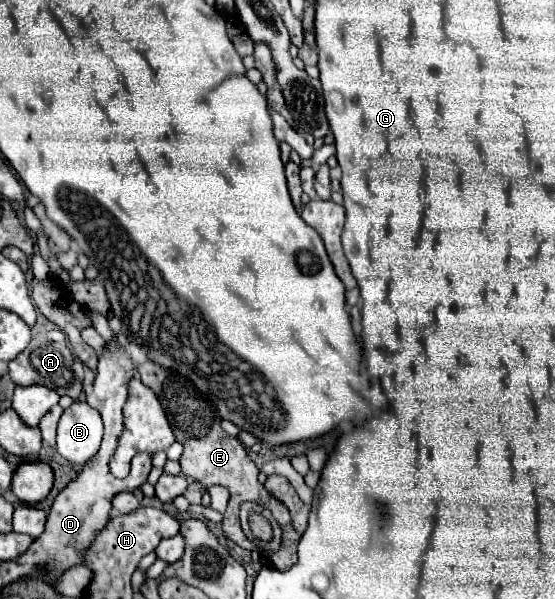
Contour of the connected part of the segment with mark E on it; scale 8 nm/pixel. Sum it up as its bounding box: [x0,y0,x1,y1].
[139,362,301,570]

